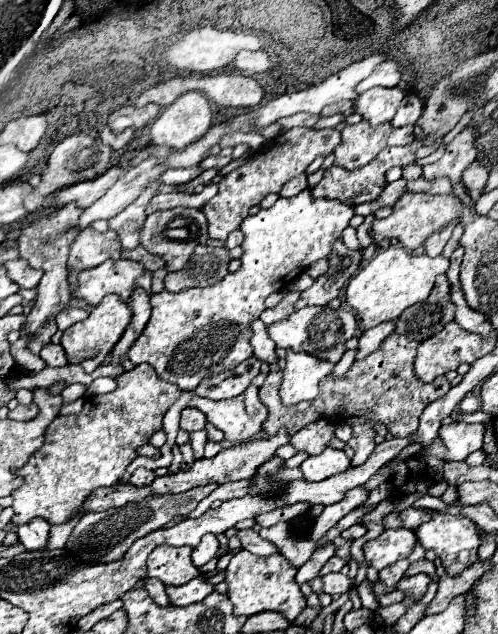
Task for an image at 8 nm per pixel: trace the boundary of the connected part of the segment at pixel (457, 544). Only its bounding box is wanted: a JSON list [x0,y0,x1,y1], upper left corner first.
[416,512,480,576]

